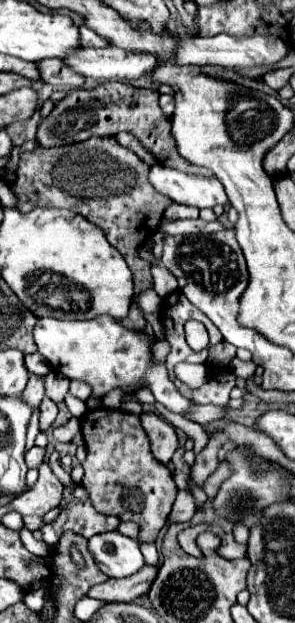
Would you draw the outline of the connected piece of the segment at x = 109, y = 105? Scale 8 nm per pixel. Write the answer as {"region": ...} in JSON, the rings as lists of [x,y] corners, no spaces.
{"region":[[[104,82],[90,90],[70,90],[64,100],[60,100],[54,110],[40,120],[36,140],[40,146],[64,146],[88,140],[92,136],[114,136],[118,132],[130,132],[134,134],[140,144],[156,156],[158,164],[164,164],[168,168],[176,168],[186,174],[200,174],[210,176],[212,172],[206,168],[192,166],[190,162],[184,162],[176,150],[174,136],[170,132],[170,118],[166,118],[158,106],[158,92],[148,88],[134,88],[124,82]]]}

